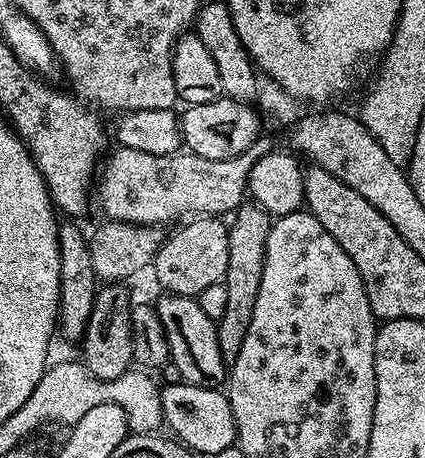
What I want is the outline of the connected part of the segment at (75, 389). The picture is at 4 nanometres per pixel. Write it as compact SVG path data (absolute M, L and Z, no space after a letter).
M54 363L47 366L40 377L37 387L50 387L50 399L58 401L58 411L50 411L50 425L66 423L73 425L92 409L101 403L120 405L126 414L129 430L134 433L154 433L163 422L161 390L159 384L149 379L145 370L131 369L115 379L98 379L92 375L85 363Z

